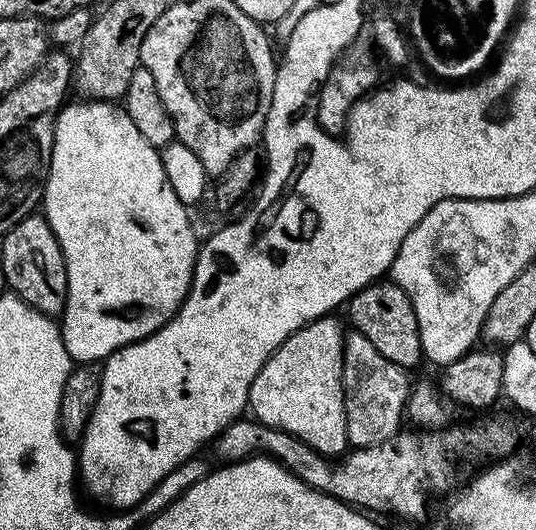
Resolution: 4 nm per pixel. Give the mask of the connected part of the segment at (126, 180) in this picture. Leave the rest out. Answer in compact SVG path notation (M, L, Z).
M77 101L63 105L58 112L58 123L54 126L54 147L50 157L50 170L46 174L40 206L52 232L58 238L64 264L67 266L66 304L60 315L62 343L67 355L75 363L94 364L97 363L97 358L105 360L116 351L123 350L134 342L141 342L143 338L156 333L182 307L182 302L188 296L194 279L194 262L198 258L200 238L194 235L194 226L190 223L191 211L178 199L176 192L172 192L172 184L168 184L168 176L164 176L161 153L148 140L144 140L144 136L140 136L140 128L132 124L125 109L109 101Z

